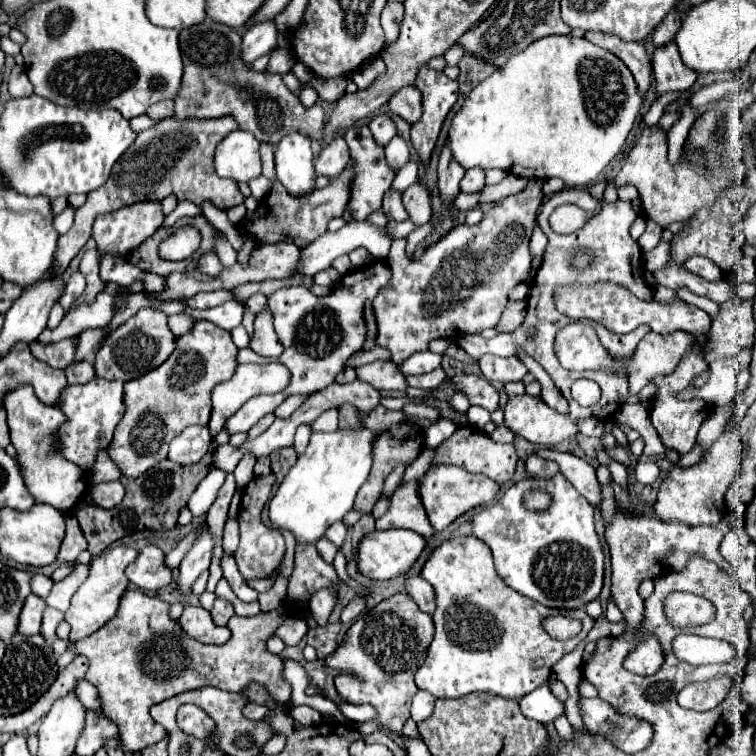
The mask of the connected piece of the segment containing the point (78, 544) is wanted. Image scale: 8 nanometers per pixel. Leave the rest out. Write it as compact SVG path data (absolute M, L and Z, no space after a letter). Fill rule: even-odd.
M68 514L66 516L66 538L60 546L60 554L58 554L58 560L60 562L74 562L78 558L78 554L82 550L88 548L88 542L84 540L84 534L80 532L80 526L78 526L78 520L76 516Z

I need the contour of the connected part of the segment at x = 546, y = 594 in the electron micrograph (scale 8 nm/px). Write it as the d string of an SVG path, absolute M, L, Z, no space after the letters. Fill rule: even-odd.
M558 472L556 476L552 476L548 480L526 478L526 480L512 484L506 490L502 500L498 500L494 506L480 510L474 516L472 526L474 526L474 536L480 538L492 550L494 564L496 564L500 578L516 592L520 592L548 608L558 608L558 610L584 608L588 602L598 598L602 584L604 584L604 552L602 552L598 534L594 530L594 508L590 506L590 502L584 496L580 496L576 492L576 488L572 488L572 484L568 484L564 474ZM534 488L550 492L550 496L552 496L550 510L538 514L538 512L530 512L522 506L524 492L534 490Z

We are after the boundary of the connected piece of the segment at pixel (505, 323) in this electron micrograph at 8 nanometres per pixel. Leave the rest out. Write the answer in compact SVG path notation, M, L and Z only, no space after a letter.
M526 300L510 302L494 328L496 332L514 332L522 324L524 316L526 316Z

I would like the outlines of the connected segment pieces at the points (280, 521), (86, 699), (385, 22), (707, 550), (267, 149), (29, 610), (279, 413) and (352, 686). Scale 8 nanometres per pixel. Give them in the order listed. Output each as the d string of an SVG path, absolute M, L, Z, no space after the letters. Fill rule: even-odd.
M366 426L352 428L352 430L336 430L336 432L316 432L310 438L310 444L302 456L298 456L298 462L292 466L288 476L282 480L276 496L270 500L270 520L276 528L288 528L296 540L316 544L328 526L344 518L346 512L352 510L356 492L366 482L370 468L372 468L372 444L376 440L376 434L370 432Z
M80 680L78 684L76 684L76 694L78 694L78 698L80 698L80 702L88 708L88 710L92 710L96 716L100 716L100 718L106 718L104 716L104 712L102 712L102 704L100 704L100 696L98 696L98 692L96 692L96 688L90 684L90 682L86 682L86 680Z
M388 2L382 10L382 28L386 32L386 46L396 40L400 22L404 18L404 4L402 2Z
M620 508L614 510L614 516L610 524L606 526L606 542L610 546L612 554L612 600L624 614L624 620L628 624L628 632L642 624L640 618L644 618L644 602L638 596L638 586L646 578L658 578L670 572L684 570L688 558L694 552L704 554L708 560L716 562L722 570L730 572L730 564L720 556L718 546L722 542L722 536L730 530L730 524L726 518L718 522L716 526L686 526L680 522L664 522L656 520L656 516L644 516L644 514L630 514Z
M260 144L260 156L262 156L262 174L274 180L274 148L272 144Z
M30 594L28 600L24 602L24 608L20 612L20 626L18 632L24 636L34 636L40 632L40 622L42 622L42 612L46 608L46 602L38 598L36 594Z
M298 394L298 396L288 396L278 408L276 408L276 418L288 418L296 408L302 406L302 402L308 398L310 394Z
M394 594L356 618L342 644L326 658L326 666L336 670L334 684L340 698L348 704L370 704L376 708L376 718L358 724L362 736L386 728L392 734L390 738L406 750L408 738L402 734L402 728L410 718L410 702L418 692L414 674L424 664L432 636L432 618L408 594Z

